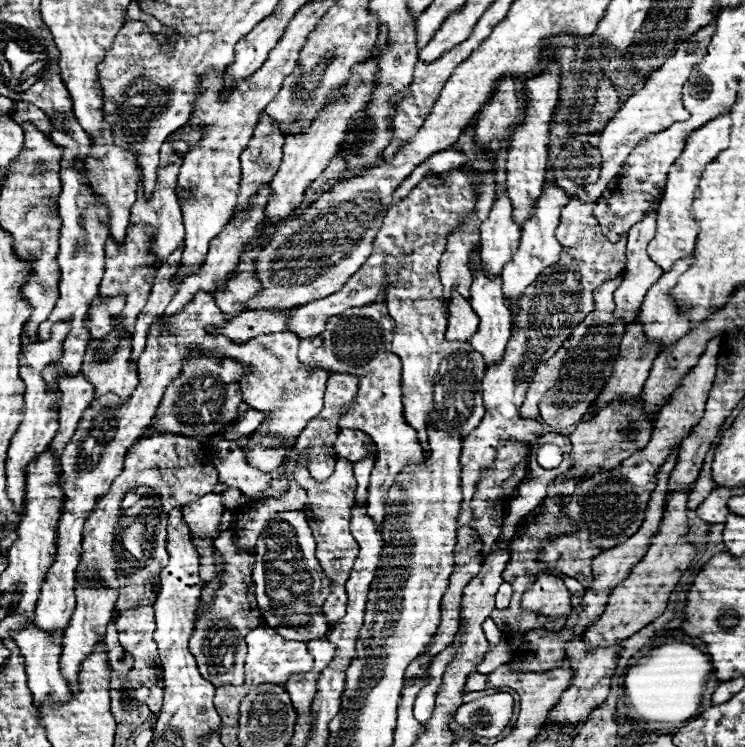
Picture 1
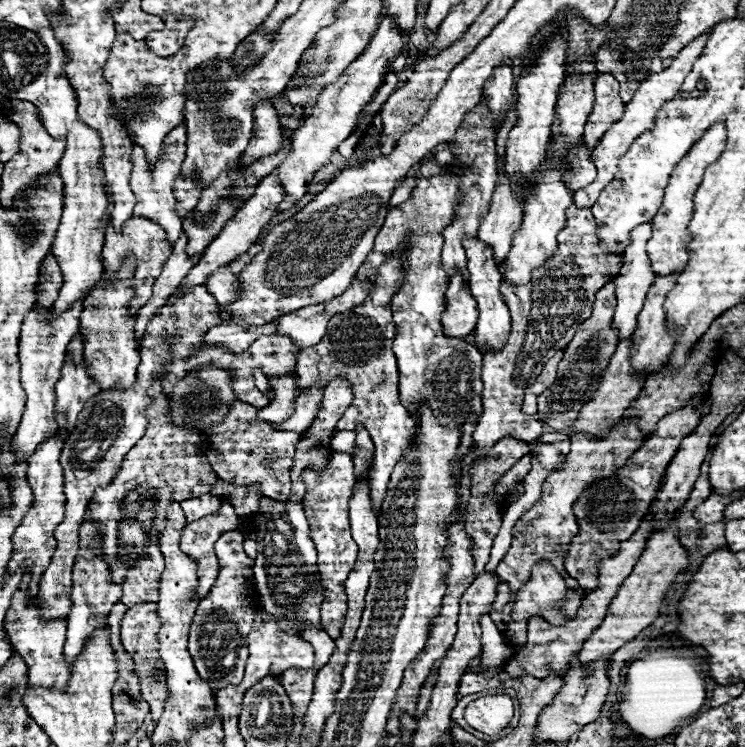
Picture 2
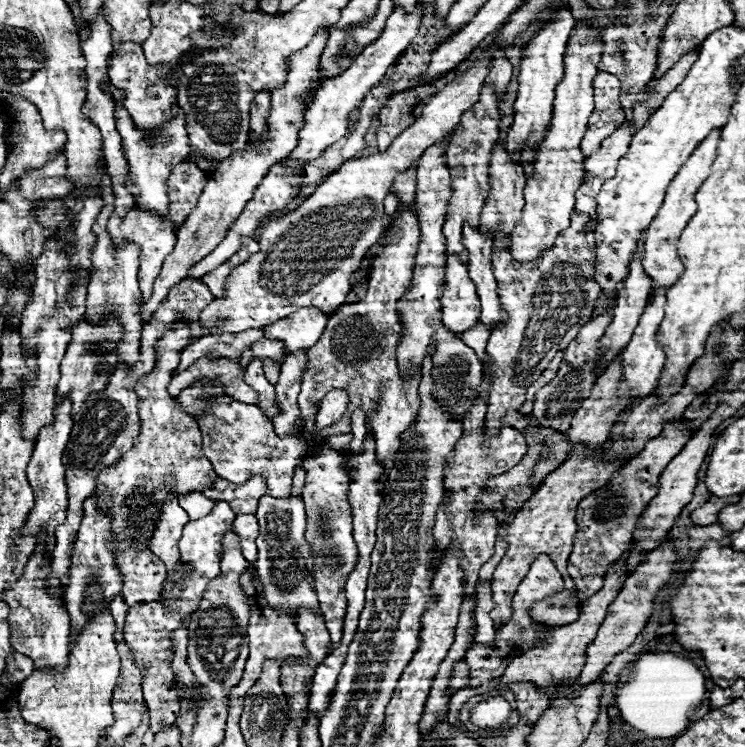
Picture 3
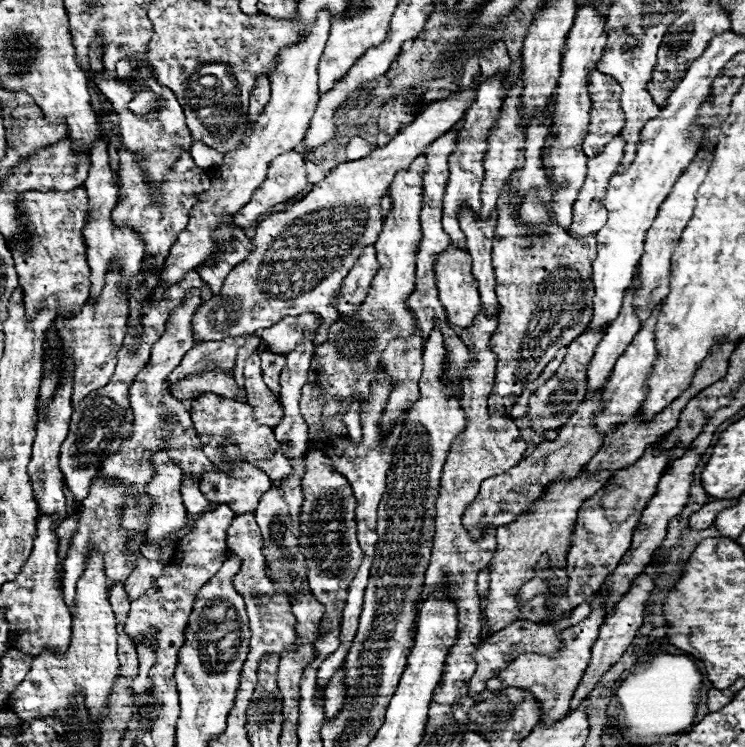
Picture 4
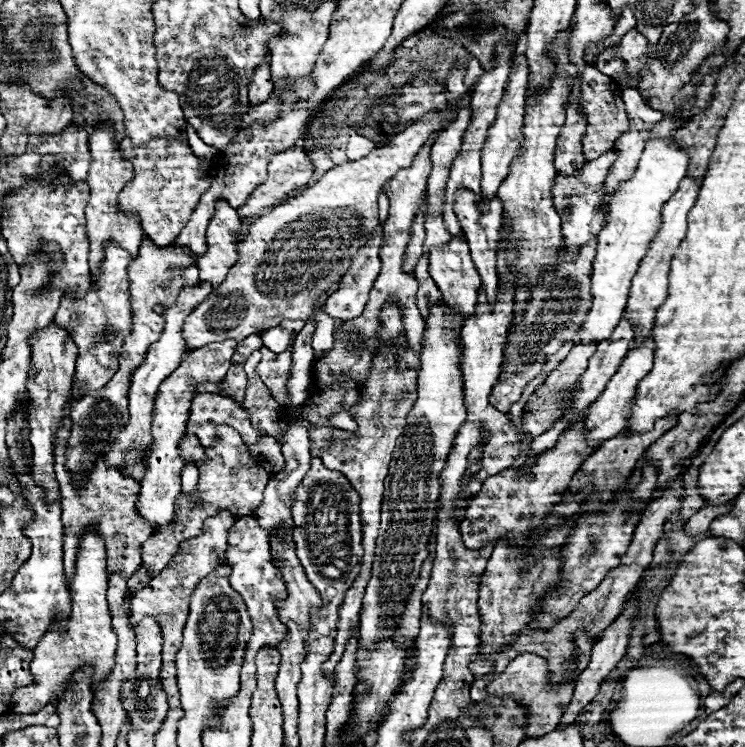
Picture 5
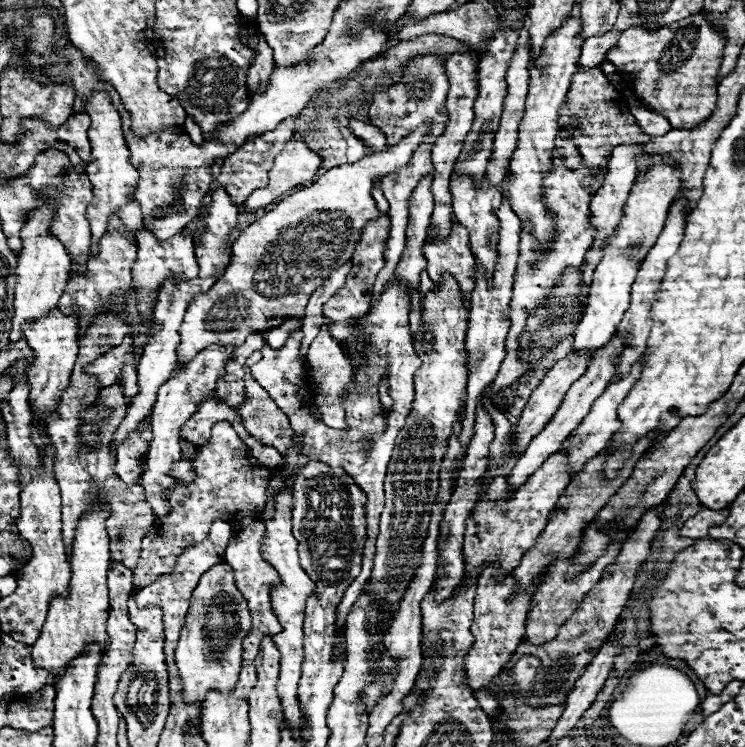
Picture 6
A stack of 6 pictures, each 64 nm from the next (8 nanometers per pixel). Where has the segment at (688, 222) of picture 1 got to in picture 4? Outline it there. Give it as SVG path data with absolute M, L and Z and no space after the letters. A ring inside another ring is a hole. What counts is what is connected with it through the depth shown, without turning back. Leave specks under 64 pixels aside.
M700 150L696 154L692 164L684 170L680 180L674 184L670 196L660 206L660 212L658 212L652 228L646 234L644 256L638 264L638 286L636 286L636 296L634 296L634 310L636 310L636 316L640 318L640 322L648 320L648 316L652 316L652 308L656 308L656 304L662 304L664 298L668 296L672 254L674 254L674 248L676 248L676 244L678 244L678 240L680 240L680 236L682 236L682 232L692 216L694 204L696 204L696 192L708 174L712 156L714 156L712 150Z

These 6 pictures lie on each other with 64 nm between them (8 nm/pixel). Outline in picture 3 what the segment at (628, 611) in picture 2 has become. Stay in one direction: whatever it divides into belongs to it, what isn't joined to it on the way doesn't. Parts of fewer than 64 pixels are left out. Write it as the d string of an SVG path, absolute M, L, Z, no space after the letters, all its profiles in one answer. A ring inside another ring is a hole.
M664 540L656 550L648 552L646 554L646 560L638 566L638 570L626 578L620 594L608 606L608 614L606 614L606 618L604 618L604 622L602 622L602 626L598 630L596 640L588 646L586 664L584 664L584 670L582 670L582 674L580 674L578 682L576 682L578 684L576 692L580 692L580 688L584 684L592 684L592 680L598 680L600 674L604 672L604 668L614 660L614 656L620 654L620 652L624 652L636 640L636 636L640 634L640 630L646 626L648 618L652 616L654 596L668 582L674 562L676 562L674 546L672 546L672 542Z

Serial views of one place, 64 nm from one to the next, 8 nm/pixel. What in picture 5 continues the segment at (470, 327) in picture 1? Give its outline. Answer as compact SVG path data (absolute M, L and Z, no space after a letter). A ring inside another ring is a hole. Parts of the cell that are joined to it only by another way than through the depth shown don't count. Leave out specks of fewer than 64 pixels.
M454 236L444 248L432 248L430 250L430 276L434 278L436 286L442 292L444 302L454 308L460 310L460 314L466 318L474 312L476 306L476 298L478 298L478 288L480 288L480 276L474 268L474 262L470 258L468 252L468 242L464 240L464 236Z

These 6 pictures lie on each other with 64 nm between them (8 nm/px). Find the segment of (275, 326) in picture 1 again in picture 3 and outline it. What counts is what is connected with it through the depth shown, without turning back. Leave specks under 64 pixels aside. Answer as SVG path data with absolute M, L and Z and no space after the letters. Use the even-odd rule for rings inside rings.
M262 328L246 330L246 332L238 332L238 334L202 336L200 340L192 342L182 352L182 360L180 360L180 364L178 364L178 368L174 372L184 372L184 368L190 368L200 358L228 358L228 360L236 360L236 358L240 358L240 354L250 344L254 344L262 336L264 336Z

